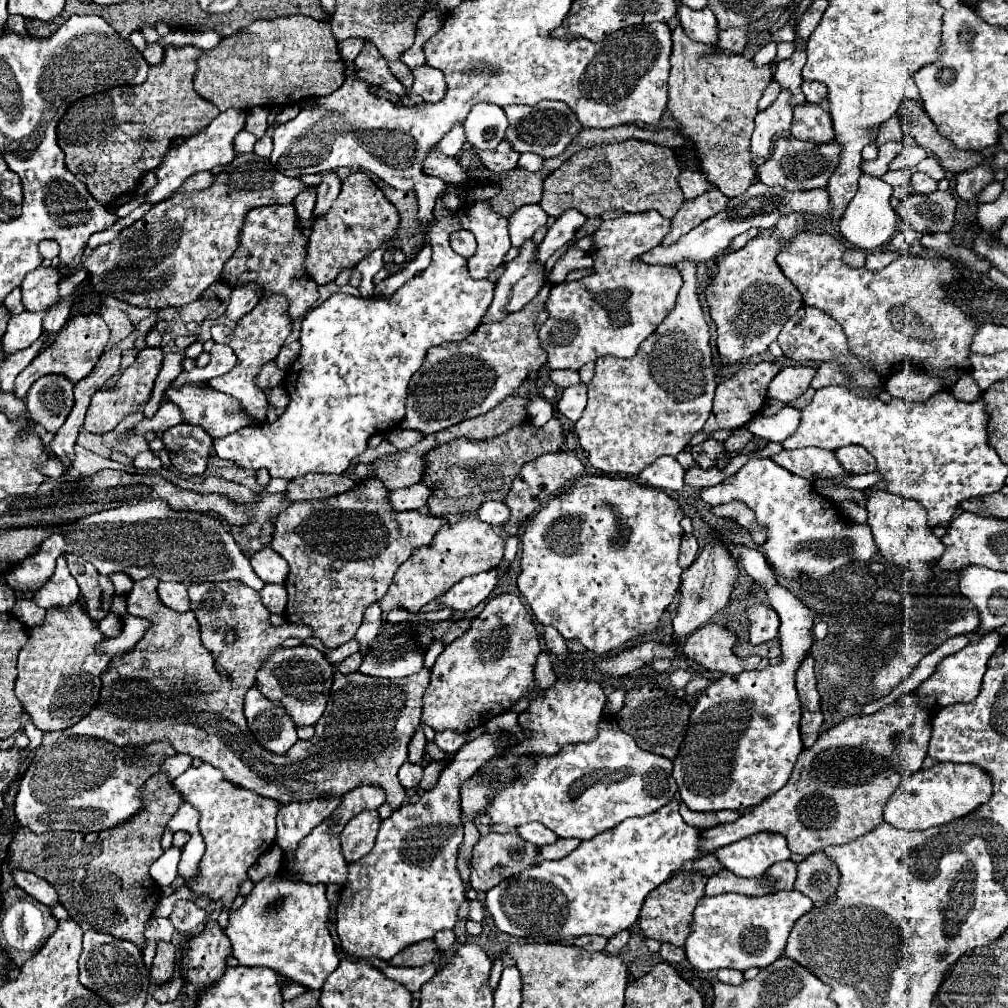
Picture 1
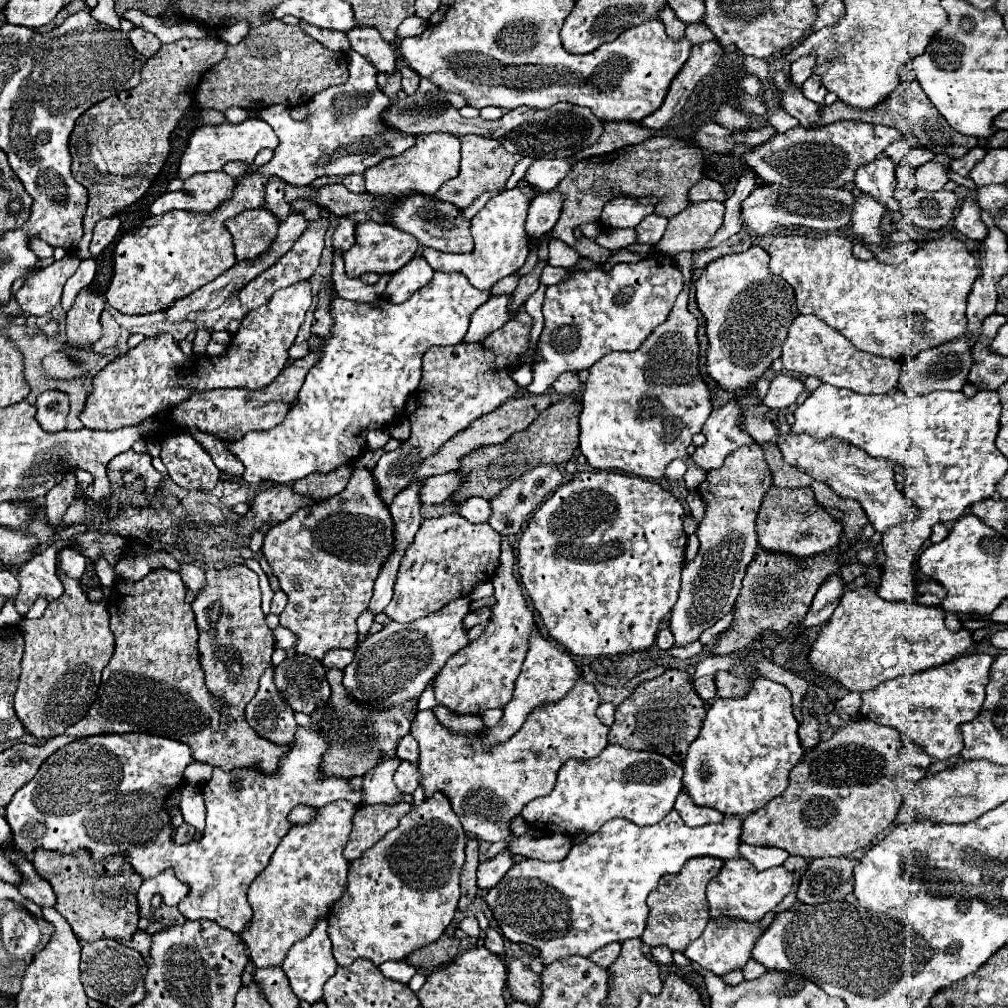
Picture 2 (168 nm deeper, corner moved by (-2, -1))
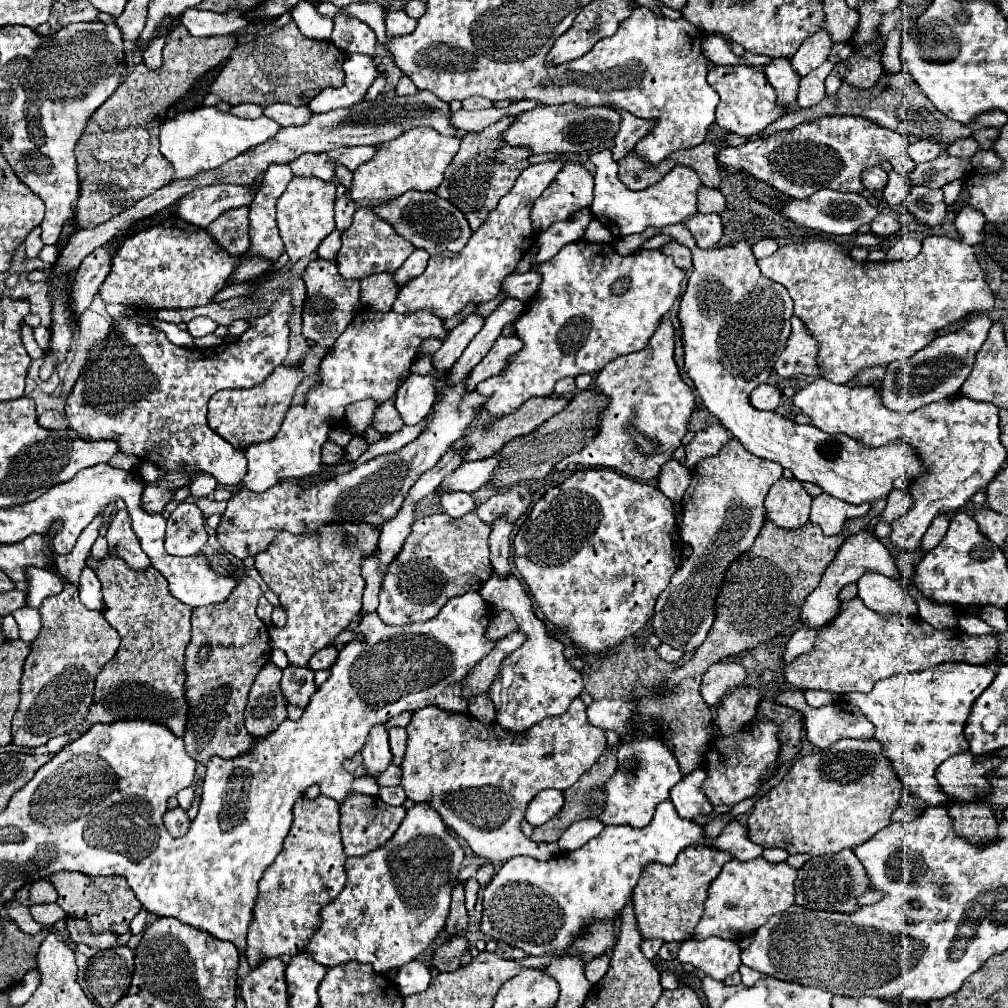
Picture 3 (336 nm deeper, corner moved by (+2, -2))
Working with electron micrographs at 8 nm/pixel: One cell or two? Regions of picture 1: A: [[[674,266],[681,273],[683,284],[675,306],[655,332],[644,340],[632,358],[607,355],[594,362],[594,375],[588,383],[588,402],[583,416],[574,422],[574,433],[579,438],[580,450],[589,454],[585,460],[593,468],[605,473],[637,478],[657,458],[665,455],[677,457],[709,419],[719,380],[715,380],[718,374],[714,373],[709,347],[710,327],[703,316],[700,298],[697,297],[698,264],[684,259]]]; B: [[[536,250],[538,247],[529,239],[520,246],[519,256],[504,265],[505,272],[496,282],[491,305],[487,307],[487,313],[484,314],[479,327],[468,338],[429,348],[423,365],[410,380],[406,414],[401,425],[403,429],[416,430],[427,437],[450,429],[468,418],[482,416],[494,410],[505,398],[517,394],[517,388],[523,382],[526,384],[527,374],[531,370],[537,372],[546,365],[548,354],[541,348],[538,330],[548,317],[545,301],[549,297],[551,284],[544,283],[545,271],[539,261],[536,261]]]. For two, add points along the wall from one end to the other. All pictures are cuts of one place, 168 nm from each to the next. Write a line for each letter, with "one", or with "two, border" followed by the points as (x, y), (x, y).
A: one
B: two, border (544, 283), (536, 295), (521, 309), (509, 313), (500, 321), (481, 324)

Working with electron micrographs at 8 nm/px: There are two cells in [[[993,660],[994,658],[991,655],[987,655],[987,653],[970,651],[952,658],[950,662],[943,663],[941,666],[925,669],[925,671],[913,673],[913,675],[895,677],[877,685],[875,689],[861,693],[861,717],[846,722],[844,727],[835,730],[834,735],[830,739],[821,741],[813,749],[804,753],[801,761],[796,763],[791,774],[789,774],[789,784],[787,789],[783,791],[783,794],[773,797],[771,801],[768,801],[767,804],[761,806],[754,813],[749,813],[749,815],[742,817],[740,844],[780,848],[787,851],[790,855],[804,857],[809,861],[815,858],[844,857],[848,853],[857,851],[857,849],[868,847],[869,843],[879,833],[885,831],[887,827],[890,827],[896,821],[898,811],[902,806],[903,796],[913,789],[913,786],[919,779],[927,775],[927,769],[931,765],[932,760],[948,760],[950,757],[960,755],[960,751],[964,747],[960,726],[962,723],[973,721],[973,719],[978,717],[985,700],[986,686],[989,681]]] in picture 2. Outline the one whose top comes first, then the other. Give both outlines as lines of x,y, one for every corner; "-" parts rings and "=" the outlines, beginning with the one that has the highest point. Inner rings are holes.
970,651
941,666
884,681
860,694
861,717
899,730
904,744
922,747
932,760
958,756
964,747
960,726
978,717
993,660
987,653
=
854,718
834,735
821,741
803,754
789,774
789,784
783,794
773,797
761,808
742,817
740,844
780,848
790,855
807,860
844,857
869,843
896,821
903,796
915,783
927,775
932,758
922,747
902,742
899,730
881,725
867,718

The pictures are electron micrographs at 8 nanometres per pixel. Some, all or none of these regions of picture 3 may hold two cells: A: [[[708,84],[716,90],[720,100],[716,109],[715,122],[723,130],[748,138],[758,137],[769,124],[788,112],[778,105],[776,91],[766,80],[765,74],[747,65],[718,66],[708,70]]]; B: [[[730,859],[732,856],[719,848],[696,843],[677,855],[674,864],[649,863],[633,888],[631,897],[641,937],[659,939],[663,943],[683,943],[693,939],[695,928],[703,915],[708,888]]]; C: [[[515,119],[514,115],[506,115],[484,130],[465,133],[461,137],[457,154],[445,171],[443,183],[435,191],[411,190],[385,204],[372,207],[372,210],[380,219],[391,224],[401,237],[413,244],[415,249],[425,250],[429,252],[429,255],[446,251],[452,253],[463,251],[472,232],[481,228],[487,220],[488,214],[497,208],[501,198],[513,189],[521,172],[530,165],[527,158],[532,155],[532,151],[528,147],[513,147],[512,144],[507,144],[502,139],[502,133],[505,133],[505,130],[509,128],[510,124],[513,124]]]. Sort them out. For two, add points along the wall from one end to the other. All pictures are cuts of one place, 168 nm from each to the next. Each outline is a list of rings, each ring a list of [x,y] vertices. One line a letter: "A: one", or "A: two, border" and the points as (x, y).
A: one
B: one
C: two, border (433, 191), (450, 201), (459, 210), (472, 231)

